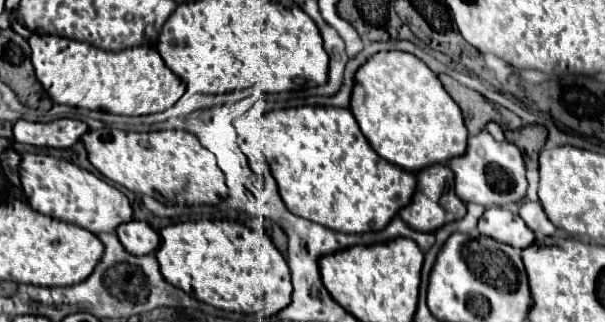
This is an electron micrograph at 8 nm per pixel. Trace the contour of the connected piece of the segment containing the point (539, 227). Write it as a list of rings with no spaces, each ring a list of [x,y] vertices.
[[[527,201],[519,207],[519,215],[521,219],[527,223],[527,227],[537,235],[537,237],[547,237],[547,235],[553,235],[555,227],[553,223],[547,219],[541,203],[533,203],[533,201]]]

